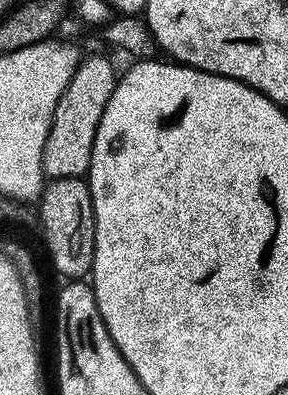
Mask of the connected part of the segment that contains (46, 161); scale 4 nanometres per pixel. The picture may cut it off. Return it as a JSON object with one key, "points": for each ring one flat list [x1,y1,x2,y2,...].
{"points":[[89,54,82,58,67,89,63,89,59,97,59,105,55,105,51,129,47,133,41,168,50,180,76,179,88,172,91,145,95,145,95,133,99,129,103,109,107,109,107,101,111,101,118,78,118,72,113,72,111,60]]}

